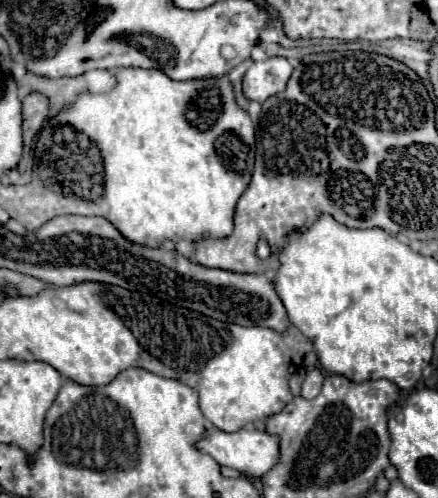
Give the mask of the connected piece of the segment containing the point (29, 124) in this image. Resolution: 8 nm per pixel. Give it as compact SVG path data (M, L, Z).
M32 92L22 100L22 116L24 116L24 146L30 148L32 140L36 136L36 132L40 132L42 124L48 118L48 110L50 110L50 100L40 94L40 92Z

